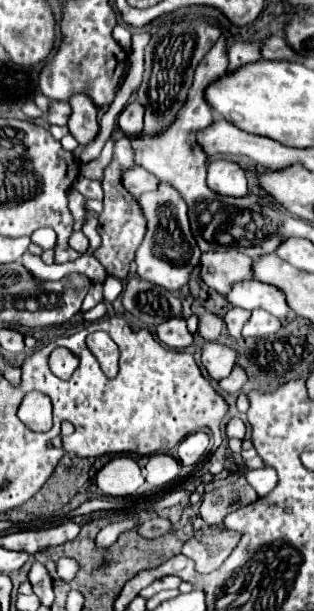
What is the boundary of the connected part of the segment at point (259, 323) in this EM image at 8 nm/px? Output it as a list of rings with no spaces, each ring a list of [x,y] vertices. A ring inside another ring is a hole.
[[[254,310],[250,320],[246,322],[246,326],[242,328],[242,336],[244,338],[264,338],[268,334],[276,334],[282,328],[280,320],[270,316],[268,312],[262,310]]]

